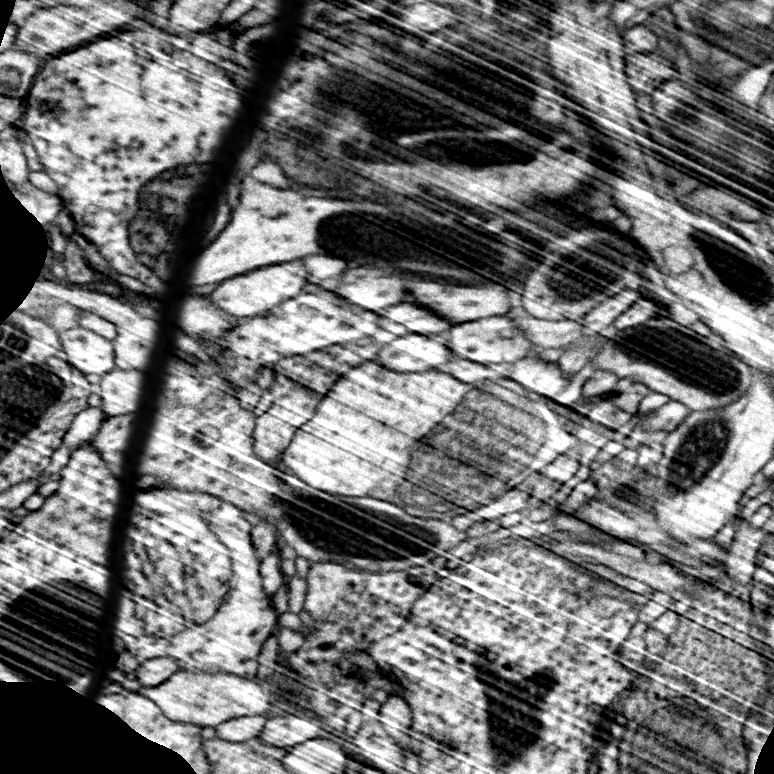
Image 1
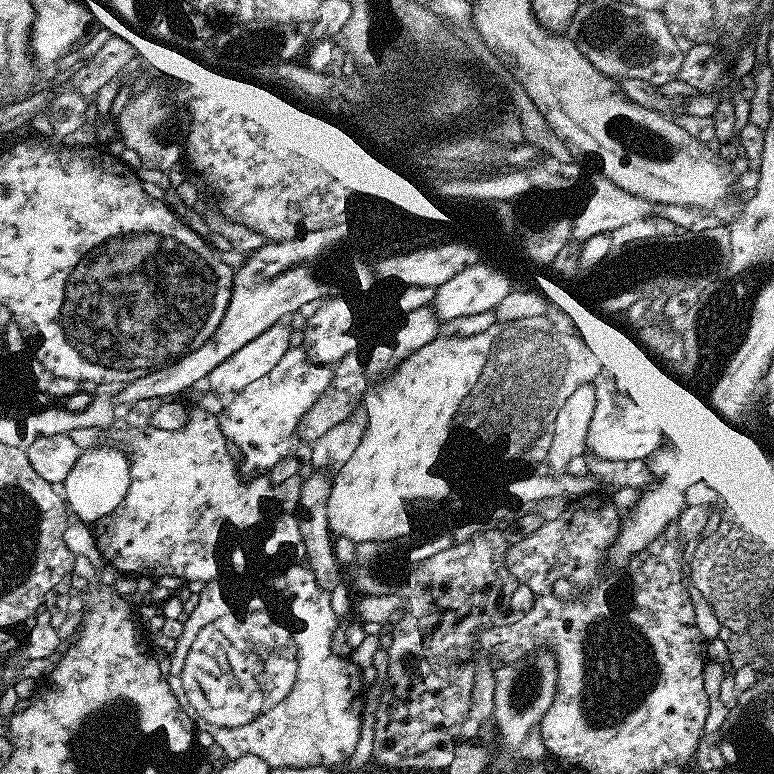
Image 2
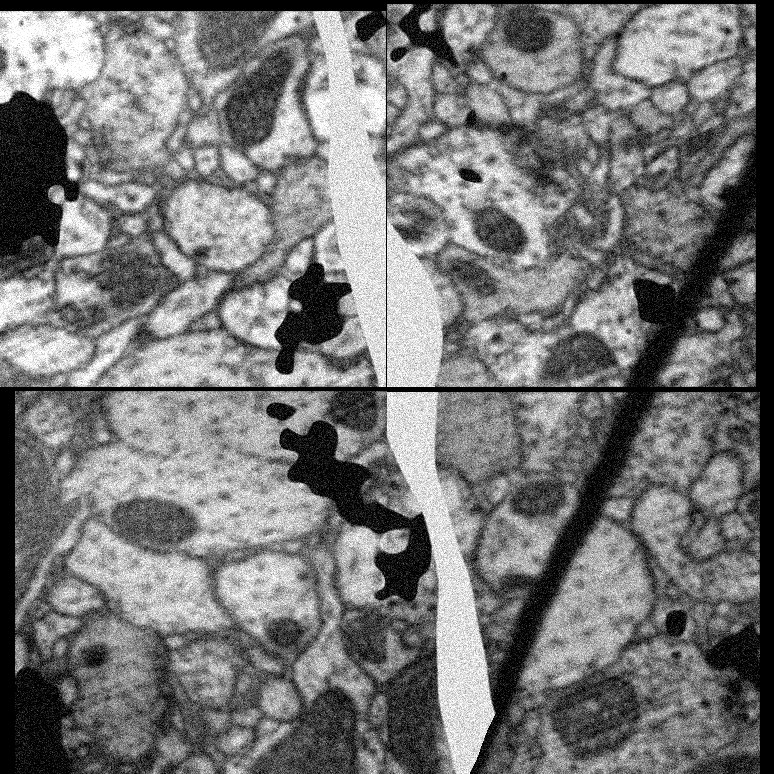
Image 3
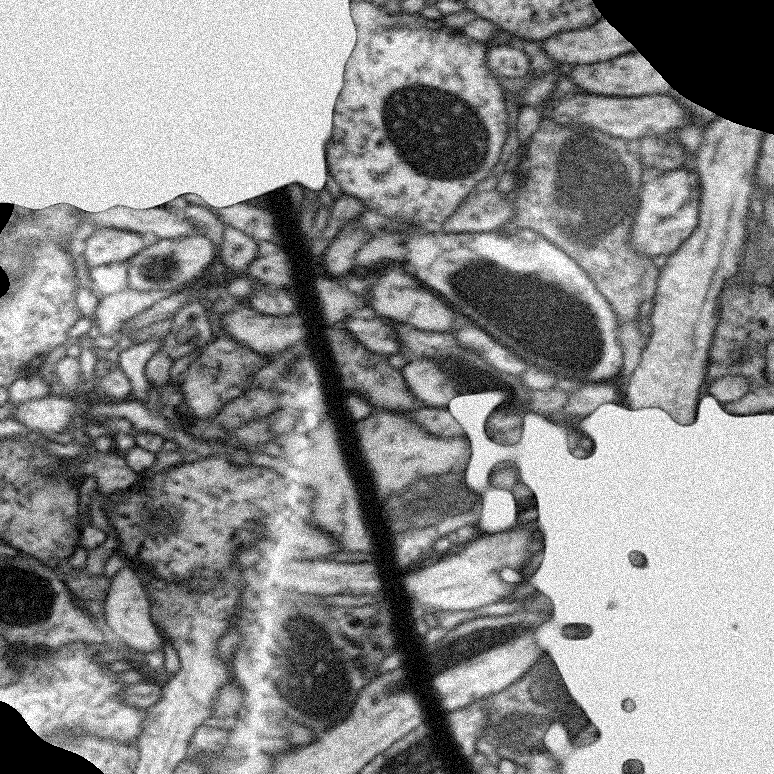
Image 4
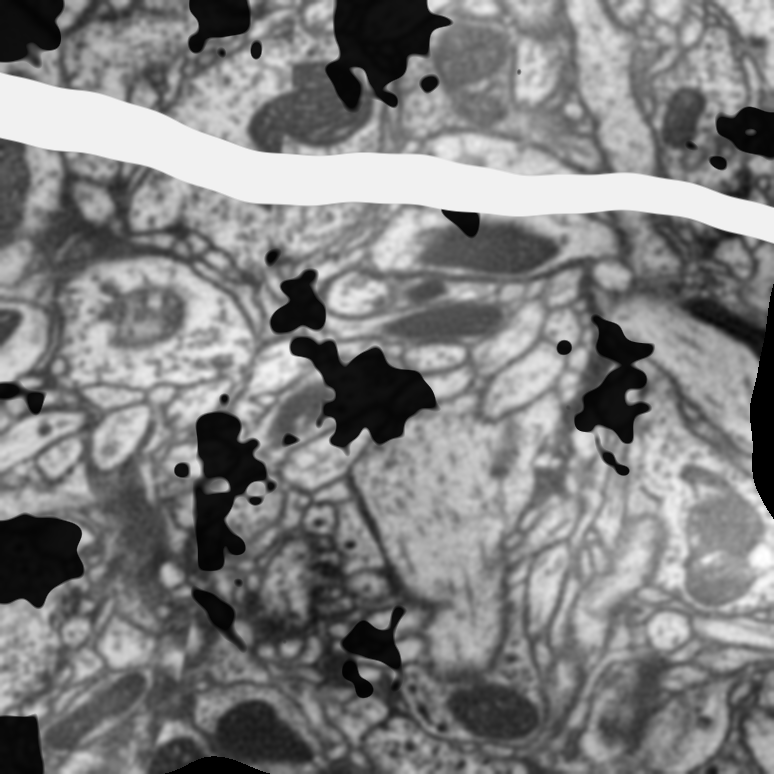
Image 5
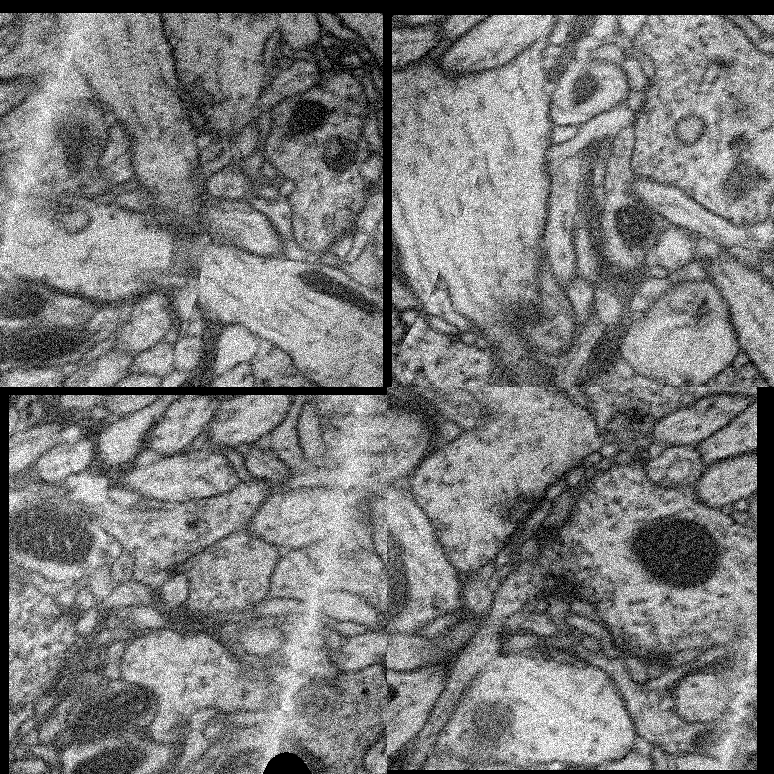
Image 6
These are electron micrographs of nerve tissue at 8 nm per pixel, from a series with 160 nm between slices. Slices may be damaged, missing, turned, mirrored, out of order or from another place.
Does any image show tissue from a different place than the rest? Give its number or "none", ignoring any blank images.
3

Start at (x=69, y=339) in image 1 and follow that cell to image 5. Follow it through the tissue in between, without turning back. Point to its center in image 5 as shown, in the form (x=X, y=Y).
(x=59, y=460)

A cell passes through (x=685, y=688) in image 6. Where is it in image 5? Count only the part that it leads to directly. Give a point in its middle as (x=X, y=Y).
(x=352, y=294)

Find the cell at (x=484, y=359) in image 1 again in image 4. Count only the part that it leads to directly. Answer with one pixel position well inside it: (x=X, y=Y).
(x=424, y=379)

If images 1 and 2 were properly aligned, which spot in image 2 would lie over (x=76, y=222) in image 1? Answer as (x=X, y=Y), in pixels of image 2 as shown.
(x=13, y=334)

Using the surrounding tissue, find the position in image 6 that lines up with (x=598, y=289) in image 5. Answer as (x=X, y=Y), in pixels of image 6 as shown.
(x=216, y=273)

